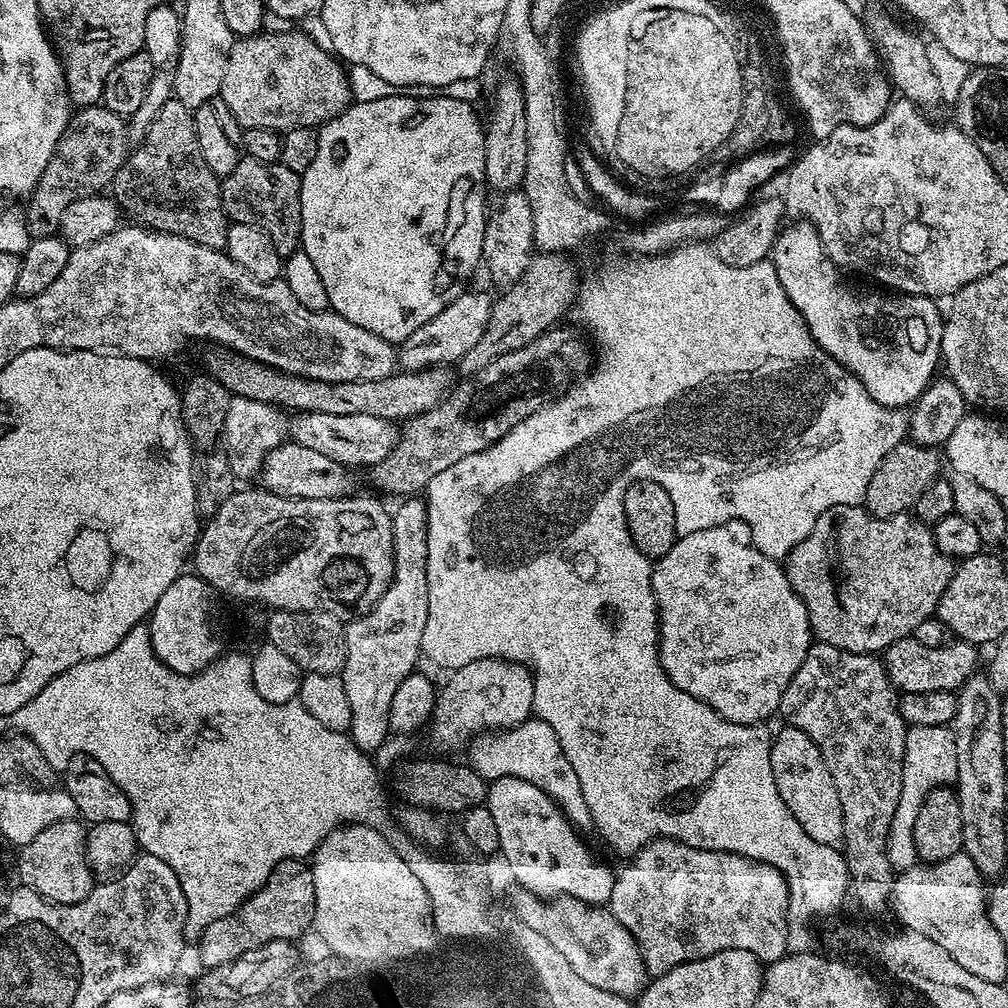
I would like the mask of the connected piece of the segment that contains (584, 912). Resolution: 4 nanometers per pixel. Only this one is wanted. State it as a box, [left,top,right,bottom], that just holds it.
[512,890,650,998]

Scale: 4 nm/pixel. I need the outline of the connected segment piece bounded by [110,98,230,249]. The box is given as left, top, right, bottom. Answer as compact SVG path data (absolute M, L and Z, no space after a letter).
M178 99L168 100L166 106L162 106L158 118L154 118L147 136L137 148L140 149L137 152L135 149L129 155L116 177L112 179L110 192L117 205L127 215L129 212L130 215L137 216L140 219L137 221L143 222L149 229L166 232L170 236L181 236L207 248L223 249L228 242L230 221L224 212L220 197L221 177L215 176L210 166L206 166L206 158L202 158L193 109L182 106L182 102Z

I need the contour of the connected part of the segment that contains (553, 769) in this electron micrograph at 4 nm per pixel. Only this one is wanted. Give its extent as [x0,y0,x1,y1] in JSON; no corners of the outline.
[466,718,592,826]

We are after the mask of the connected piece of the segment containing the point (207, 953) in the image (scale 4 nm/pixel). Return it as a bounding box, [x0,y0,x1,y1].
[199,860,316,969]

